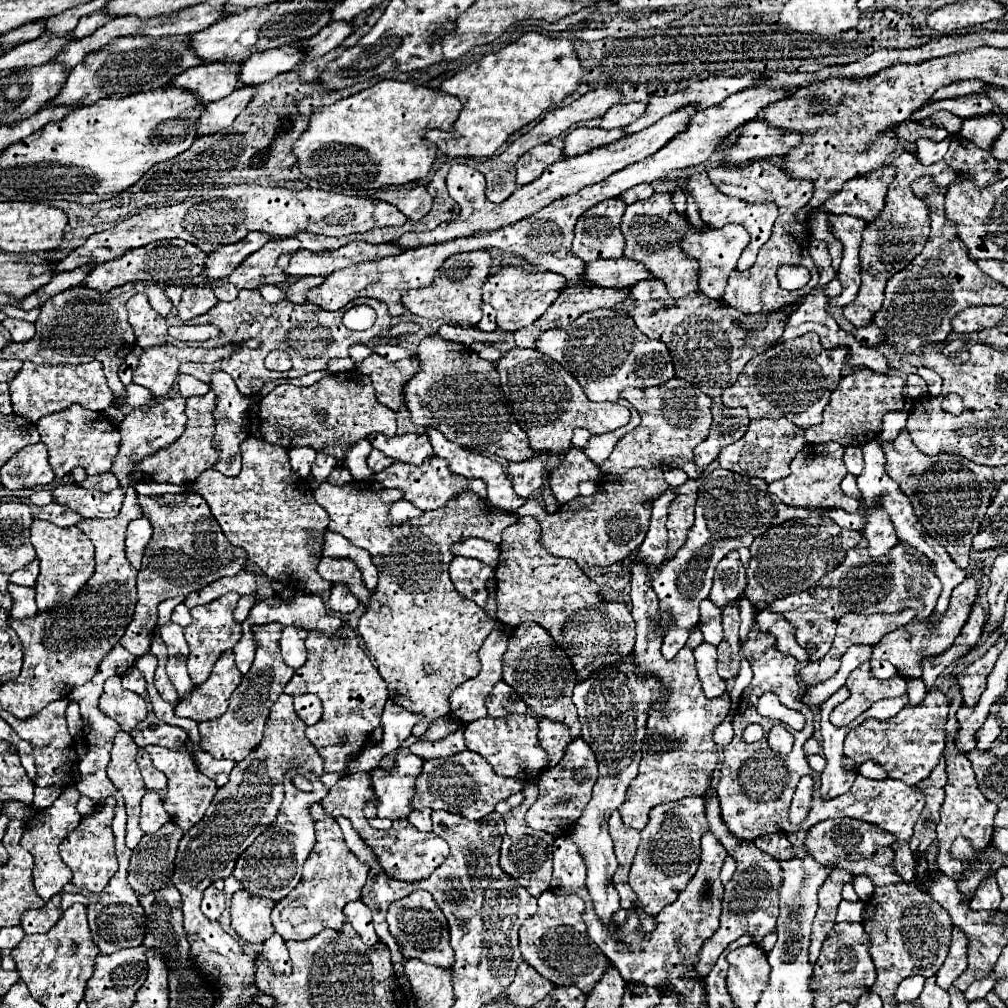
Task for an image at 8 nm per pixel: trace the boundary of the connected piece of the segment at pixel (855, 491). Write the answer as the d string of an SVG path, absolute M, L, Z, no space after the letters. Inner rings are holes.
M846 475L844 479L842 479L842 491L848 495L848 497L854 497L854 499L860 499L862 497L862 493L860 493L860 489L858 489L858 485L856 485L856 475Z

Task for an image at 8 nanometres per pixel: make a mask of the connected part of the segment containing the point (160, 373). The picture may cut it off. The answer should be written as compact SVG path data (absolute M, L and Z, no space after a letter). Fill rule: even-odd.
M172 345L146 349L134 371L134 383L152 391L154 397L164 397L184 361L194 359L196 349L176 349Z

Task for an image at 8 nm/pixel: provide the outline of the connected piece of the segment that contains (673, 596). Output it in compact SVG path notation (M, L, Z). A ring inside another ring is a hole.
M716 467L698 483L700 487L696 501L696 519L692 529L688 531L686 543L662 569L656 569L652 575L652 589L658 595L662 615L660 625L656 627L656 633L660 635L668 633L670 627L692 629L698 625L700 601L708 597L714 569L724 553L740 547L750 547L756 535L762 535L770 527L780 525L788 519L802 517L802 509L780 503L776 497L772 497L772 493L768 493L768 485L758 483L758 479L754 477L742 477Z

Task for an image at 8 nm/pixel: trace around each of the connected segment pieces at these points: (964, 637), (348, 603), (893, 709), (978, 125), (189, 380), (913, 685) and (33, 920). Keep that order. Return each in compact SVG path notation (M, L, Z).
M974 603L972 613L970 613L966 625L962 627L960 635L956 637L954 645L974 647L974 645L980 641L980 635L982 635L982 627L984 627L984 623L986 623L986 613L984 613L984 609L980 607L980 603Z
M334 585L328 603L330 603L330 609L336 613L350 613L358 607L356 597L352 593L348 593L346 585Z
M896 697L896 699L882 699L880 703L874 703L874 707L870 707L862 719L868 719L868 717L878 717L880 721L884 719L890 719L894 717L904 705L908 703L908 697Z
M988 113L988 115L966 119L960 133L966 139L970 139L974 145L978 145L980 149L990 153L996 137L1000 137L1002 131L1004 131L1004 127L1000 123L1000 117L994 115L994 113Z
M180 374L177 378L177 383L179 393L183 397L190 397L190 395L206 395L206 393L208 393L208 385L189 374Z
M908 679L908 697L910 697L910 703L920 703L926 695L926 687L922 683L922 679Z
M54 895L42 909L30 909L22 915L20 925L26 933L48 933L50 927L62 917L60 895Z

